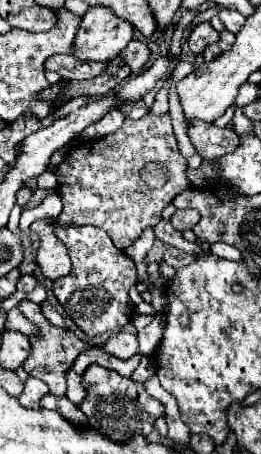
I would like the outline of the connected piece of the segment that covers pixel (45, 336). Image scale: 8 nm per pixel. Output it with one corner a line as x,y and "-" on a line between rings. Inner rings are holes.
19,302
17,308
23,312
23,316
27,316
27,320
35,322
39,328
39,336
31,338
31,356
25,360
23,368
29,372
29,376
43,380
49,386
49,392
53,396
65,396
65,392
67,392
67,370
73,368
75,360
79,358
79,354
83,354
89,348
89,344
79,340
75,334
71,334
67,330
51,326
49,320
43,316
41,306
37,306
33,302

